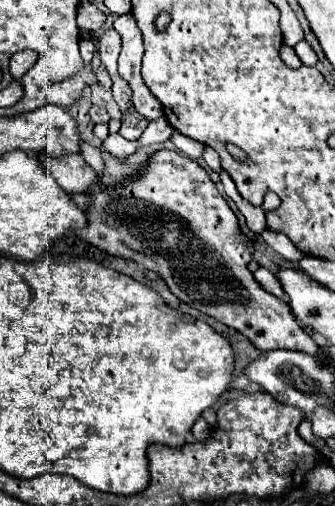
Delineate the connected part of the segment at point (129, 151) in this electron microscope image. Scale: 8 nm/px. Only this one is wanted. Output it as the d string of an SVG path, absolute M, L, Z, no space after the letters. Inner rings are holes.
M116 133L116 135L108 135L108 137L104 139L104 149L106 149L114 159L126 161L130 155L134 155L136 145L134 145L132 141L122 139L122 137Z

